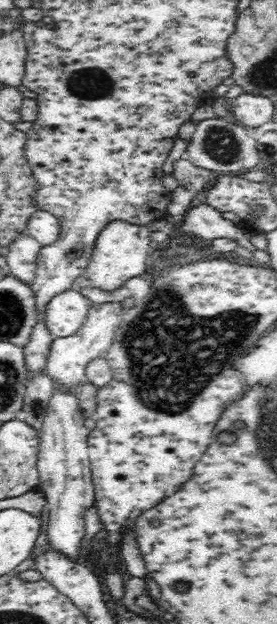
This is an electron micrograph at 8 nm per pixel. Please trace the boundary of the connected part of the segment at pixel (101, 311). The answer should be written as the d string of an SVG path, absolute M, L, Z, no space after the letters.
M105 301L105 303L93 303L89 305L87 319L77 333L69 337L59 337L51 341L49 345L49 357L45 363L46 371L58 387L74 391L84 383L88 383L85 376L85 367L91 359L102 357L111 347L116 329L121 325L124 308L121 301Z

